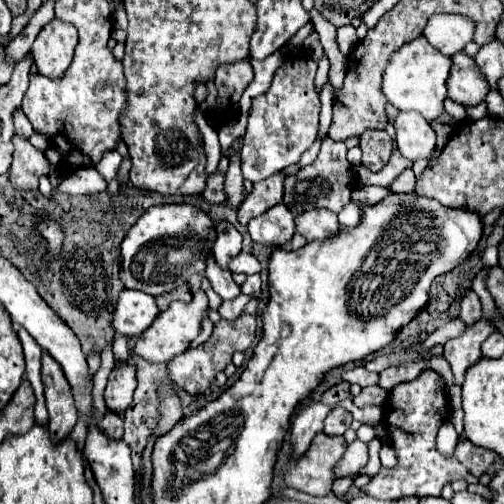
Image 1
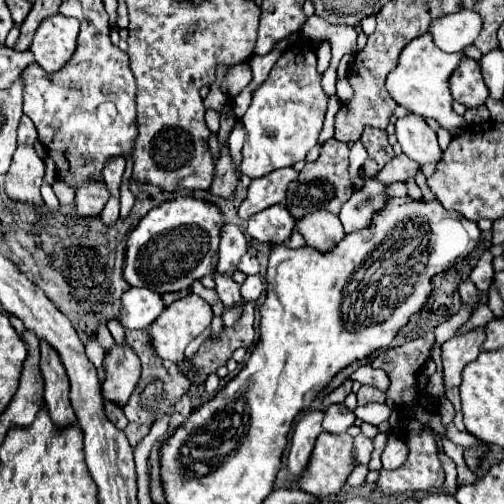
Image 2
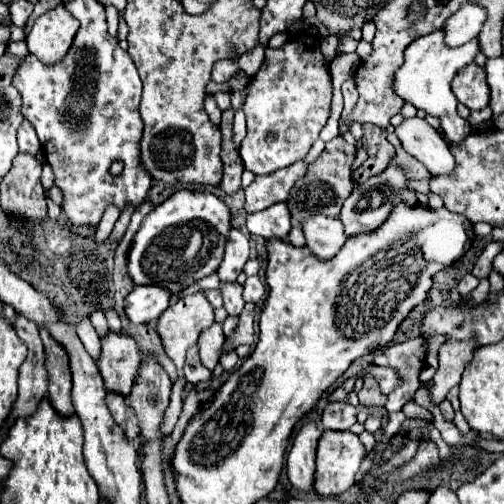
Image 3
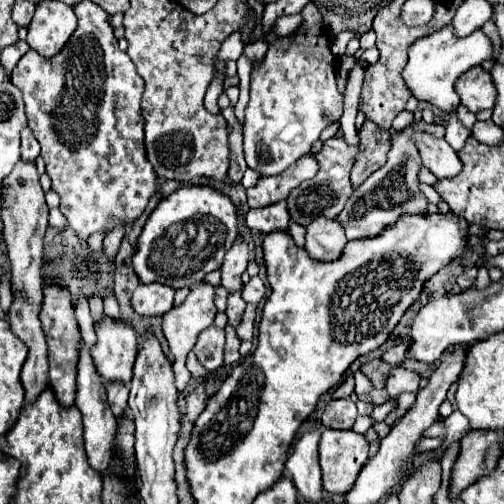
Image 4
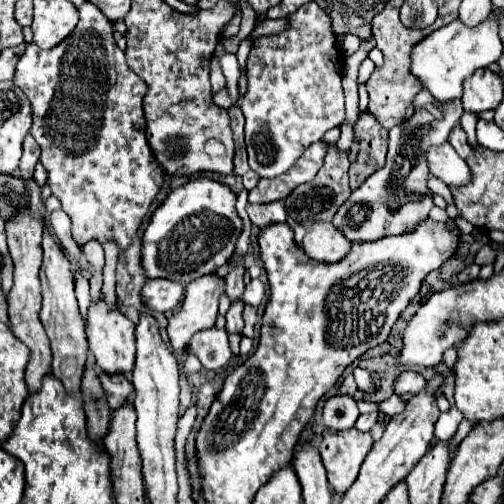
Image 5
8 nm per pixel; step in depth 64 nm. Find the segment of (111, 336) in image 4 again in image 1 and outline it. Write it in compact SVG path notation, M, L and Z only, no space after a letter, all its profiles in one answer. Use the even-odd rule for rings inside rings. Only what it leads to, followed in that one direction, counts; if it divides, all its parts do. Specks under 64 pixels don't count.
M130 364L116 366L108 378L108 386L104 392L108 410L122 414L132 404L134 390L136 390L136 368Z

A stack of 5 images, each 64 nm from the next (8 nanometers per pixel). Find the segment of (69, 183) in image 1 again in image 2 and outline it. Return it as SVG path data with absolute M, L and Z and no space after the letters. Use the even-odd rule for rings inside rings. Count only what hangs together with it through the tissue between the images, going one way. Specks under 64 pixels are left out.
M56 180L56 182L52 184L52 188L54 188L54 194L58 196L60 204L72 204L72 202L74 202L74 192L76 192L76 188L72 188L72 184L64 184L64 182Z

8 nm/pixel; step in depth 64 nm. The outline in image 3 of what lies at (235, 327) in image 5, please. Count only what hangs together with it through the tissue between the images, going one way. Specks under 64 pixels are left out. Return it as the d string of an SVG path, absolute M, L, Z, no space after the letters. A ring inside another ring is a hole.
M222 282L220 292L224 298L224 308L228 314L238 316L244 308L244 298L242 298L242 286L238 282Z

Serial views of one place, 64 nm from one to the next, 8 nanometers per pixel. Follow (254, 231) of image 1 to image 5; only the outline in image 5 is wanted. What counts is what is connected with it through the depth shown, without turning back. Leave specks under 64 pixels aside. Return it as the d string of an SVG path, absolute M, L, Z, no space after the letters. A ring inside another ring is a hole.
M270 202L270 204L248 204L246 206L250 222L258 228L266 228L270 224L280 224L286 222L288 214L284 208L284 202Z

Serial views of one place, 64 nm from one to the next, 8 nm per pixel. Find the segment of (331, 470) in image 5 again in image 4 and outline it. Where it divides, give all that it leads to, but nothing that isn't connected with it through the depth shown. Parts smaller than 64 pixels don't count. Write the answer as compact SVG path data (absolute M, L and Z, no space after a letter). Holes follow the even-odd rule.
M324 430L320 438L322 488L330 494L346 494L368 458L364 434L352 430Z

